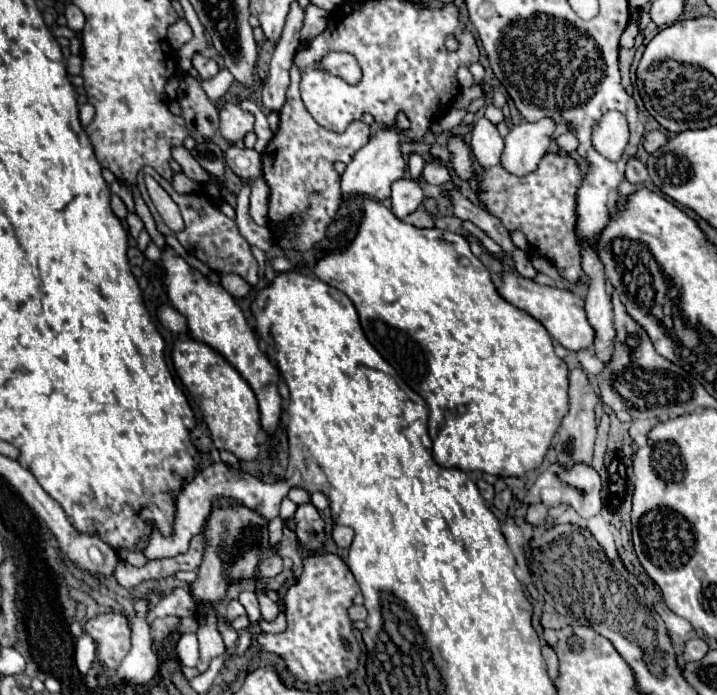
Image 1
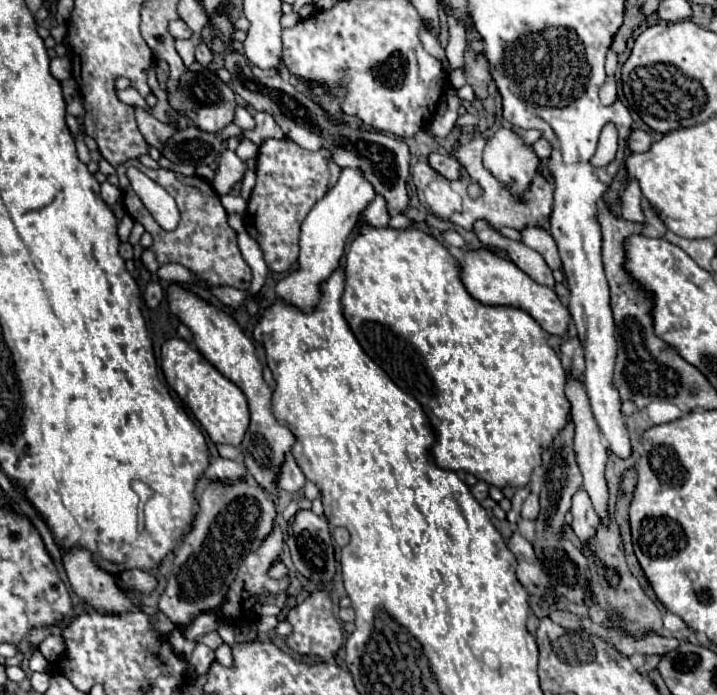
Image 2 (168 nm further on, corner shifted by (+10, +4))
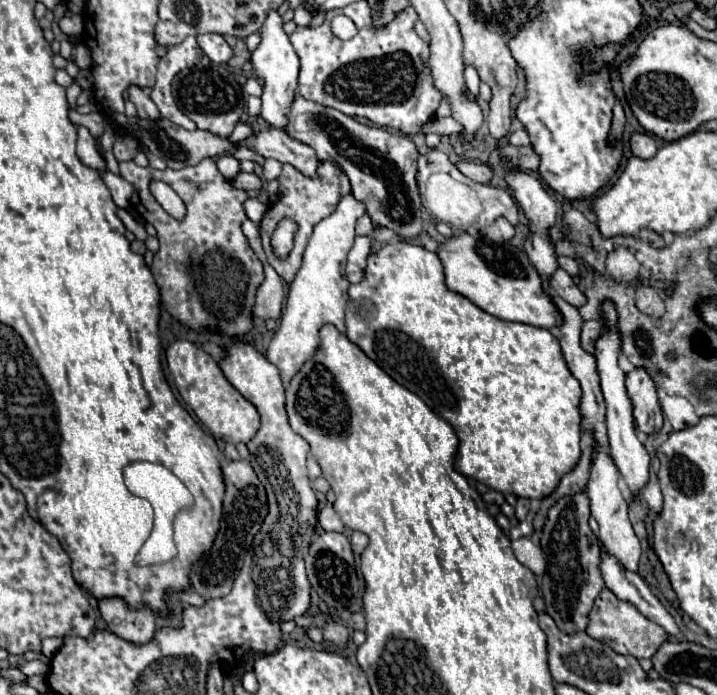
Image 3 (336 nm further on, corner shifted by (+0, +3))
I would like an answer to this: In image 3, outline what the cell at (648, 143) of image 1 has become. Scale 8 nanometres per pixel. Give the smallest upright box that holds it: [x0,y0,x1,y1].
[630,134,658,160]

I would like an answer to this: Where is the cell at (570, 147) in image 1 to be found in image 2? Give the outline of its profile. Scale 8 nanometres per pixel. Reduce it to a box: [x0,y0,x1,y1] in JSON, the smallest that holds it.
[532,137,552,159]

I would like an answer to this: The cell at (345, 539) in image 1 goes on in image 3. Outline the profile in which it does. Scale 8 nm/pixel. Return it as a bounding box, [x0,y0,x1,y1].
[350,532,368,554]

